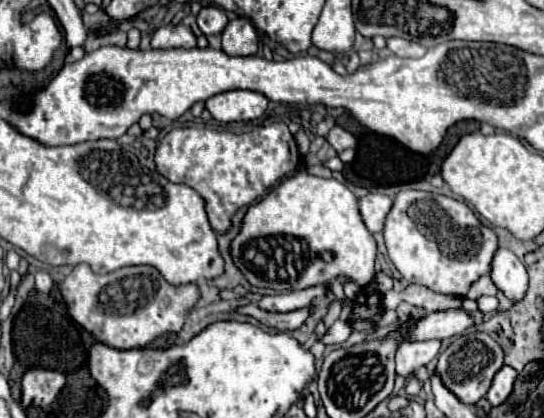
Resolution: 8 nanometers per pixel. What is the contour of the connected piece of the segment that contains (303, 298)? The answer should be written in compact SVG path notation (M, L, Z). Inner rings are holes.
M315 285L315 287L307 287L303 291L291 291L291 293L283 293L283 295L265 295L265 297L261 297L261 301L257 305L265 311L289 313L289 311L307 307L313 297L325 295L327 287L329 285Z

